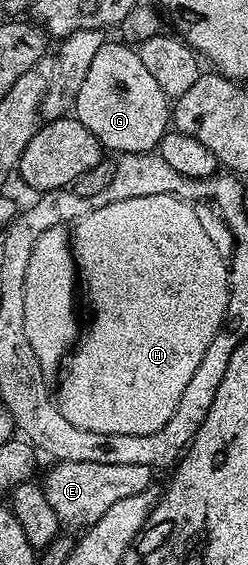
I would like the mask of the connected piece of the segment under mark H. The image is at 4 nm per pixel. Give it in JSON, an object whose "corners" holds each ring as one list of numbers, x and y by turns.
{"corners":[[146,194,138,198,122,198,122,202,110,202,106,206,102,206,98,210,94,210,90,214,79,217,75,221,76,236,74,232,74,255,76,257,76,270,79,279,88,287,88,308,92,311,92,321,86,324,82,335,77,339,76,347,72,349,70,355,66,360,66,367,63,369,64,377,60,380,60,396,58,392,58,403,60,406,60,413,62,418,66,418,66,422,70,422,74,426,78,426,78,430,94,430,94,434,138,434,145,436,146,434,154,434,158,430,162,430,162,426,166,426,166,422,170,422,170,418,174,414,174,410,178,410,178,402,182,402,182,394,186,390,186,386,190,382,190,378,194,378,194,370,198,370,202,358,207,352,213,351,216,340,216,335,220,332,220,327,226,324,226,317,230,312,230,289,228,287,228,270,229,265,225,258,218,254,217,247,213,242,210,242,209,235,206,234,205,227,201,222,198,222,198,215,196,215,194,207,189,201,180,199,179,196,171,196,170,194]]}

